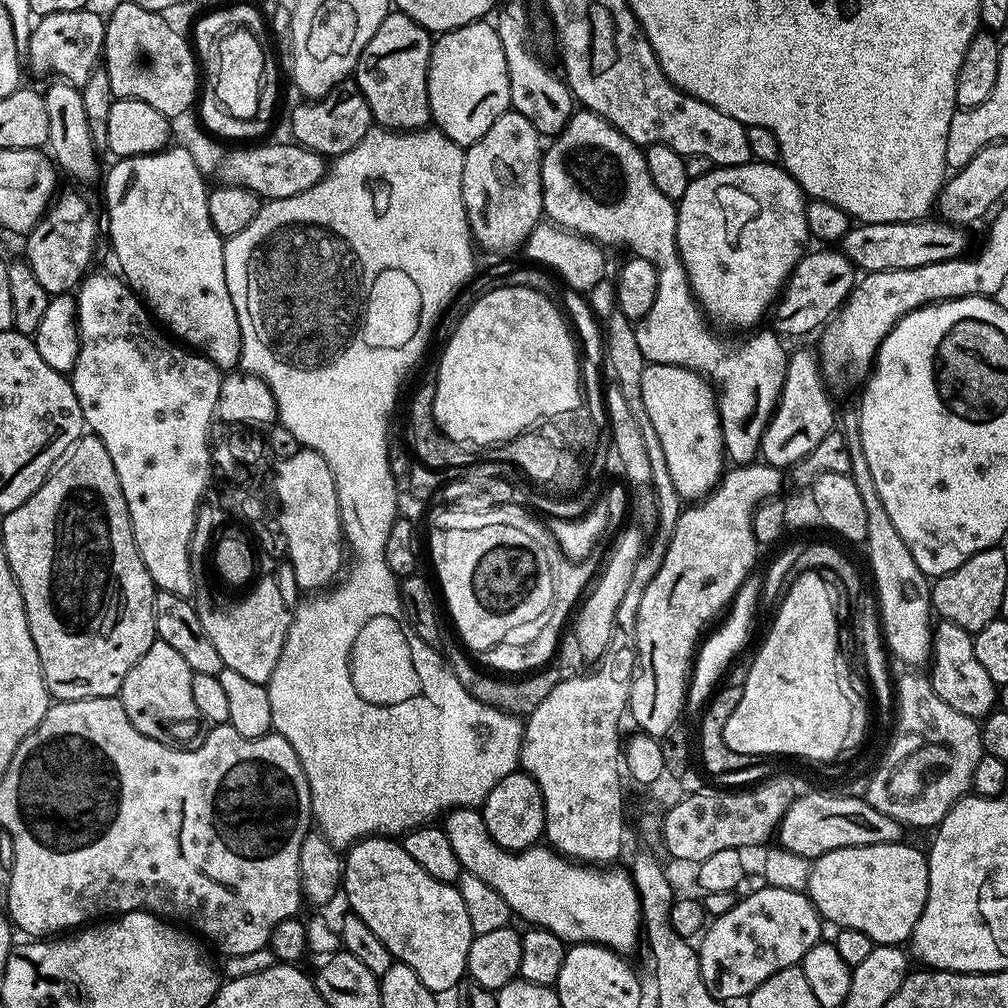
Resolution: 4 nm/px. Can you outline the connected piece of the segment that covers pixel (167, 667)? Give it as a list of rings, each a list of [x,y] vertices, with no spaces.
[[[159,638],[152,643],[150,650],[130,666],[130,674],[126,674],[118,693],[126,718],[134,722],[134,730],[146,734],[146,738],[173,746],[188,746],[199,741],[202,721],[190,687],[192,673],[192,668],[186,666],[178,650],[166,646],[166,642]]]

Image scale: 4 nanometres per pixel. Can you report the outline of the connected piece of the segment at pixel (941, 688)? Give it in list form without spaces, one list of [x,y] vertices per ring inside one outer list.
[[[940,620],[932,630],[932,659],[930,661],[930,679],[932,689],[946,702],[962,714],[973,718],[983,718],[998,704],[998,686],[986,674],[986,669],[974,658],[972,645],[973,633],[962,630],[949,620]]]

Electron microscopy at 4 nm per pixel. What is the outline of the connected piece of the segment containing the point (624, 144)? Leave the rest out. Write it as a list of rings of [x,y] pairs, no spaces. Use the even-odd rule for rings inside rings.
[[[587,110],[573,111],[568,125],[561,132],[555,133],[551,140],[552,145],[543,149],[540,162],[544,216],[551,223],[567,228],[570,232],[577,232],[579,236],[587,236],[601,246],[613,244],[616,248],[629,248],[632,256],[641,256],[656,267],[658,294],[654,298],[654,306],[650,306],[650,314],[634,324],[638,347],[645,361],[653,365],[673,364],[703,373],[704,360],[708,360],[706,376],[717,391],[716,405],[720,411],[724,455],[733,465],[753,463],[760,456],[762,434],[770,422],[772,411],[776,409],[782,382],[786,378],[790,352],[789,349],[784,349],[785,341],[772,330],[753,331],[745,335],[748,336],[745,340],[723,340],[718,333],[708,329],[710,321],[692,293],[688,275],[682,266],[674,223],[677,205],[666,198],[666,194],[662,194],[658,186],[654,186],[654,178],[650,178],[650,170],[646,170],[646,158],[641,145],[630,142],[630,138],[626,138],[626,134],[606,122],[606,118]]]

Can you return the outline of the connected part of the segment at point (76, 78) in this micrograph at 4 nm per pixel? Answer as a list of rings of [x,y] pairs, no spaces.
[[[66,10],[62,14],[50,14],[39,17],[33,23],[32,33],[28,39],[26,64],[40,76],[52,75],[61,81],[82,86],[90,78],[90,74],[101,63],[104,50],[103,15],[93,10]]]

